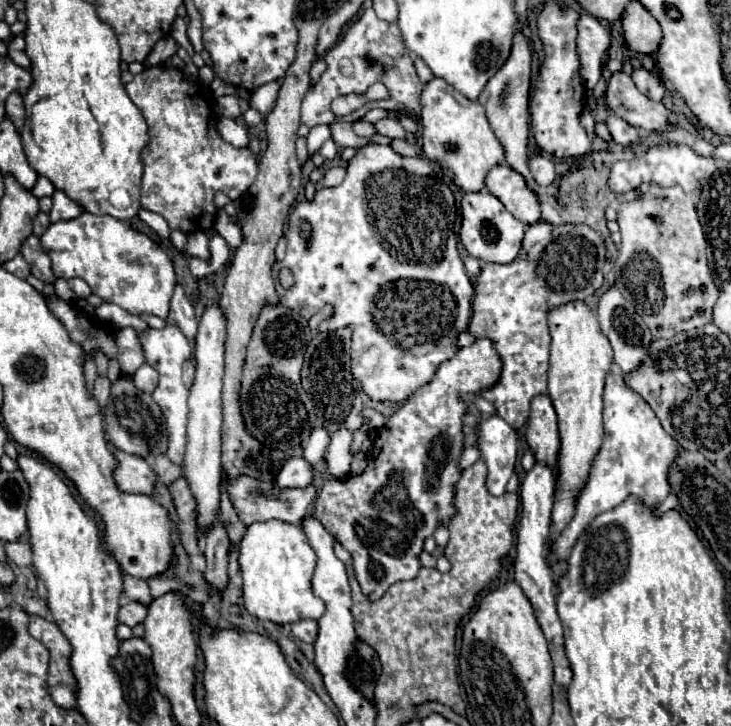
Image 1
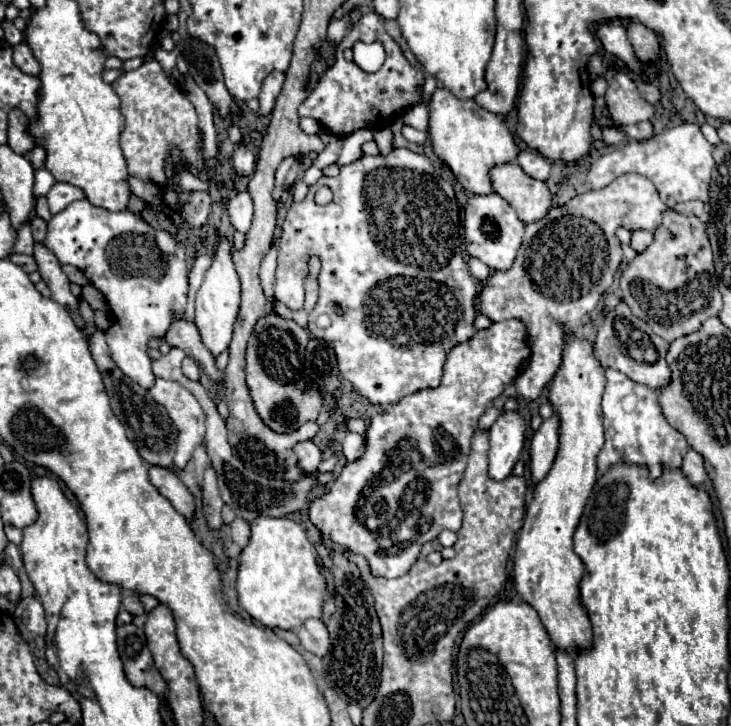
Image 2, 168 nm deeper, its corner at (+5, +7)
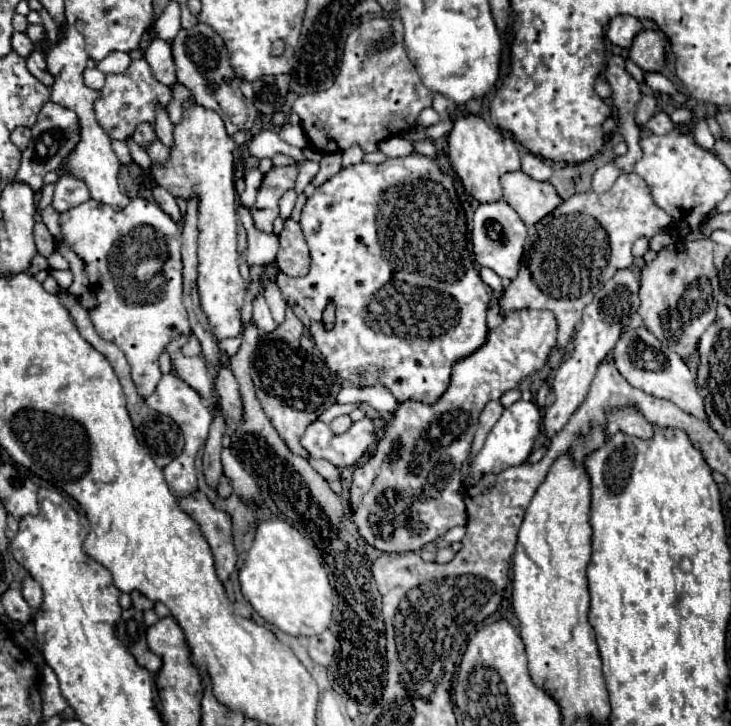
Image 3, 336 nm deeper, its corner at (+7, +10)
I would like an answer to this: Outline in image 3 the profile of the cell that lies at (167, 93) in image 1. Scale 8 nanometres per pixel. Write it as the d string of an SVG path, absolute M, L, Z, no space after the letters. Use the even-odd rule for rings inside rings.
M136 59L130 67L120 75L106 75L106 85L100 89L100 97L94 101L94 111L100 127L110 135L110 139L126 141L132 137L138 123L148 121L154 123L154 107L156 103L168 105L170 87L158 83L152 77L150 65L144 59Z

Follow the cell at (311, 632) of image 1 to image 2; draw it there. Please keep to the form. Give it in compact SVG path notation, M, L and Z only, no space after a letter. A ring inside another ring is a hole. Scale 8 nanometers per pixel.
M310 618L306 620L300 628L296 628L296 636L300 638L302 646L310 652L314 652L316 656L324 656L328 652L328 630L326 630L326 624L322 620L316 620L316 618Z

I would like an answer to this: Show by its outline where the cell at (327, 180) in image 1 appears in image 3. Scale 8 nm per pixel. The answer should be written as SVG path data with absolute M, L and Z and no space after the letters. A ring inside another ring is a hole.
M328 153L328 155L324 155L322 157L322 161L320 161L320 171L314 175L314 179L312 179L312 185L322 185L322 183L326 183L330 177L334 177L338 171L342 169L342 165L340 165L340 155L338 153Z

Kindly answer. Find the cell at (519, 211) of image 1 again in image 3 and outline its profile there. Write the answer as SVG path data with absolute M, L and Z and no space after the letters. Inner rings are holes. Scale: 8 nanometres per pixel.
M522 171L506 173L506 177L502 177L502 189L504 201L516 209L528 227L552 213L562 201L550 183L534 181Z

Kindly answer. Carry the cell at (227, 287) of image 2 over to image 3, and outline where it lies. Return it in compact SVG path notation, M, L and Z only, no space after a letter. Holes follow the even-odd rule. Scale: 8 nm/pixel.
M192 97L184 103L182 121L174 125L174 143L166 163L152 163L152 177L156 185L170 191L174 197L198 199L198 293L202 309L212 325L216 339L236 337L242 329L240 309L248 281L238 271L236 251L236 189L234 189L234 141L228 137L222 117L198 105Z

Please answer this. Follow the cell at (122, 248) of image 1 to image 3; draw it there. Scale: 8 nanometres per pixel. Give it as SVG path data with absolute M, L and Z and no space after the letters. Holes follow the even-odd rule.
M136 197L122 211L114 211L110 205L98 203L94 199L62 213L60 217L64 241L76 251L76 255L86 263L86 271L92 287L104 293L94 295L98 305L90 313L90 321L96 333L114 345L118 345L132 369L132 381L140 397L154 393L162 373L158 369L158 359L166 345L180 335L190 333L190 321L186 307L182 303L182 259L180 259L180 227L152 201Z

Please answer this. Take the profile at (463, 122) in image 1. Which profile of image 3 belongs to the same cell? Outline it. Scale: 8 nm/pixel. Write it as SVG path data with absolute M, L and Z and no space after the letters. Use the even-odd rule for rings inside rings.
M470 115L454 121L454 127L448 137L448 155L454 171L462 179L466 193L472 195L478 203L500 201L500 177L504 173L520 169L520 153L516 141L512 137L506 137L500 129L488 125L480 115Z

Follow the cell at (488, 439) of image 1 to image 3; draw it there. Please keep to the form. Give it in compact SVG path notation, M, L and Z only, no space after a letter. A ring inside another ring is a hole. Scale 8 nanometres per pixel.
M516 401L514 405L506 407L498 423L488 433L484 447L472 457L472 463L470 463L472 477L478 479L486 473L502 473L512 465L522 465L532 453L532 447L540 435L540 421L542 421L540 407L532 401Z

